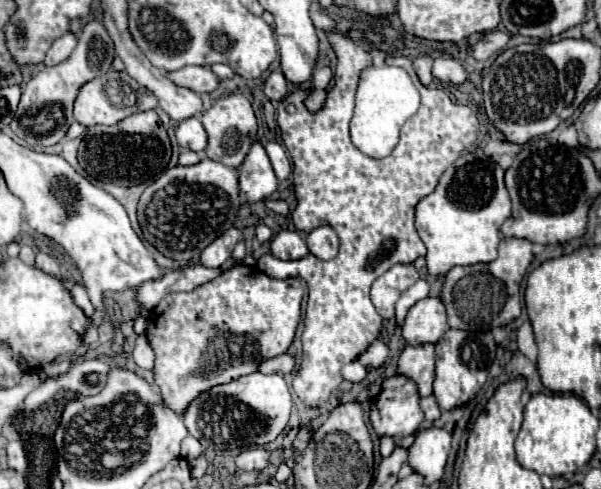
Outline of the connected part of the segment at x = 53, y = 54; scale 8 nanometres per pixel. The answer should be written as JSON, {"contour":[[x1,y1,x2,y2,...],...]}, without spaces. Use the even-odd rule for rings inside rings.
{"contour":[[67,32,65,36,57,38,53,42,53,46,49,48,47,56,45,56,45,66,55,66,55,64,61,64,63,60,67,60,71,56,71,52,75,50,77,46,77,38,73,32]]}

